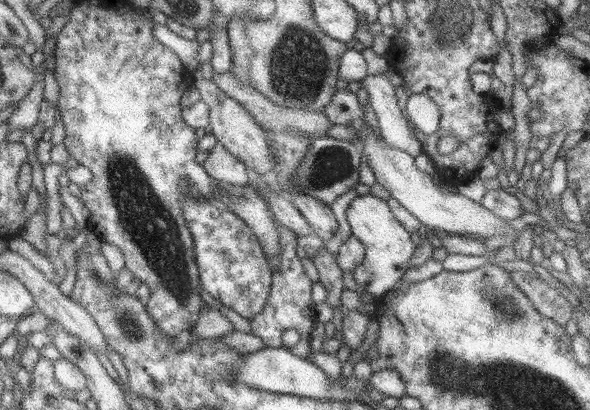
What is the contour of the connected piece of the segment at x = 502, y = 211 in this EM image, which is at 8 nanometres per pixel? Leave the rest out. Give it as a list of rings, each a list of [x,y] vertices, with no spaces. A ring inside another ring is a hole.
[[[489,184],[478,203],[503,222],[512,221],[521,214],[519,200],[494,184]]]

